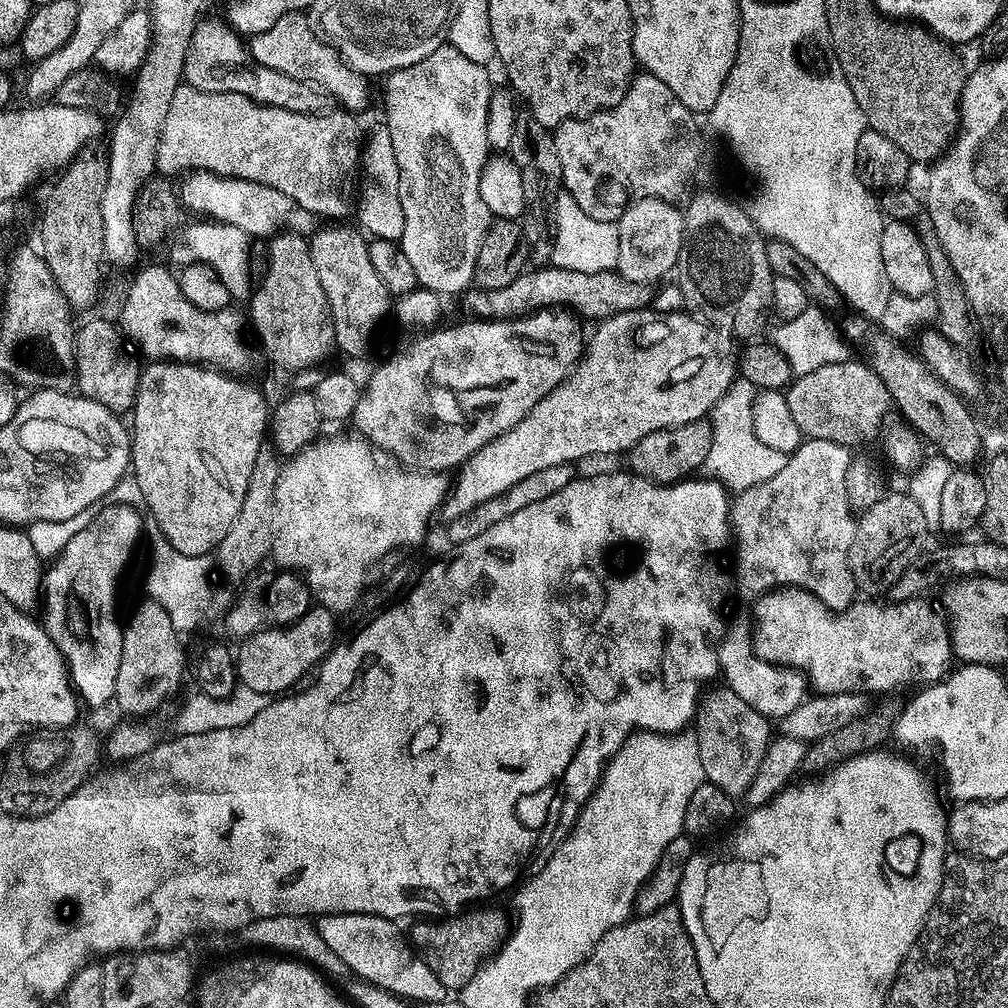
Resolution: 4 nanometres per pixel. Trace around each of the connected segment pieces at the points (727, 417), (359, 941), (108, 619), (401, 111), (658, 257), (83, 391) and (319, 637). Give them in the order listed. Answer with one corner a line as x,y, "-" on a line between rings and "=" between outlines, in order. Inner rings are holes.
733,386
722,399
713,406
710,413
712,425
712,441
710,442
710,454
706,454
706,462
703,471
709,477
715,478
725,489
743,490
754,486
759,480
770,478
776,473
777,465
768,464
770,453
766,446
756,442
756,436
749,430
750,424
745,419
745,409
749,407
750,396
739,392
739,387
-
744,416
744,420
742,419
=
334,914
322,916
318,929
322,941
337,961
339,959
352,971
353,977
378,986
405,1002
413,1000
416,1006
445,999
446,989
430,966
414,951
411,943
396,929
397,925
385,916
375,914
=
124,504
101,507
92,521
61,550
44,573
42,627
68,663
79,699
100,708
116,695
118,662
122,662
124,620
120,616
120,579
140,540
140,516
=
442,46
434,50
422,62
414,62
414,66
400,68
397,72
387,73
384,84
384,120
383,123
390,130
390,142
394,142
394,158
398,158
398,198
402,198
402,214
406,218
406,227
402,229
402,238
399,245
406,254
406,258
414,266
414,274
418,274
418,285
428,288
430,291
447,298
455,292
463,290
467,284
474,281
474,266
478,262
478,250
482,250
482,238
486,238
488,227
494,219
492,212
486,210
486,202
482,202
480,193
480,175
484,169
484,163
490,155
490,147
487,140
487,112
490,106
490,98
494,84
488,81
489,69
478,62
472,62
466,54
451,46
=
642,198
634,200
625,208
617,223
618,262
616,268
620,275
630,282
655,285
655,280
663,281
668,271
677,267
680,248
684,244
686,229
685,213
676,209
670,200
=
88,320
74,336
74,384
76,380
79,395
117,414
127,413
135,404
142,371
141,365
136,365
137,357
124,352
123,343
117,325
106,320
=
312,606
304,616
293,619
289,628
272,628
266,626
260,632
255,632
247,640
239,645
240,653
237,651
234,656
234,672
240,675
240,680
252,692
276,692
272,694
284,694
295,689
296,684
308,671
311,673
323,661
324,657
332,651
334,639
332,634
336,630
333,613
328,609
319,606

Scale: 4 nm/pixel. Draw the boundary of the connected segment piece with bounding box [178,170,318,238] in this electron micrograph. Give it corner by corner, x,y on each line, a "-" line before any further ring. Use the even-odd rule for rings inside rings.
193,170
183,177
178,199
185,209
205,212
213,221
229,224
245,237
270,238
281,232
294,232
298,236
311,237
318,228
318,217
310,210
302,210
294,198
286,198
282,190
255,184
249,180
225,179
221,182
211,172

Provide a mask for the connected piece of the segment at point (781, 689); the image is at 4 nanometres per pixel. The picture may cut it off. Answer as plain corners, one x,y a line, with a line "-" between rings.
736,620
724,632
720,644
715,645
714,655
720,659
719,675
724,676
723,683
738,694
747,706
752,707
758,714
765,716
769,721
778,722
790,710
794,710
806,699
806,680
799,671
789,670
783,666
767,664
756,656
752,649
752,638
749,625

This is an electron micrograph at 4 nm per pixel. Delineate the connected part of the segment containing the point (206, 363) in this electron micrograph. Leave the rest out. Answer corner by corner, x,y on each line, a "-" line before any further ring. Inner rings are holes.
144,268
137,274
136,281
129,286
128,293
124,296
124,305
120,308
118,328
129,341
132,339
133,342
140,347
141,353
139,352
139,355
141,357
143,357
142,355
148,356
144,358
147,358
149,361
155,362
157,360
170,360
178,364
198,364
206,368
215,368
217,372
225,374
244,374
240,372
248,372
252,368
252,352
248,349
247,342
244,341
244,328
246,332
246,320
245,317
243,320
238,313
232,311
233,309
231,307
223,308
217,312
203,312
202,310
198,310
194,306
190,306
190,302
186,302
186,294
182,294
182,290
180,289
180,281
175,275
173,275
173,273
171,276
171,274
164,268

